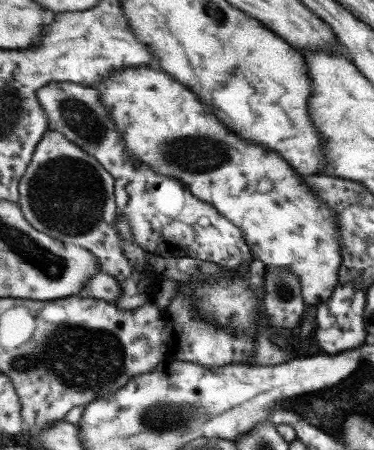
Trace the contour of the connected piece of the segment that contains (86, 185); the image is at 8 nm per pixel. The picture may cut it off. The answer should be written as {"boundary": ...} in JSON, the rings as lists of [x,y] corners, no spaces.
{"boundary":[[[49,130],[39,143],[35,159],[27,174],[23,176],[19,186],[21,195],[19,205],[23,208],[27,219],[43,233],[56,237],[59,241],[72,243],[87,248],[100,261],[100,271],[113,276],[122,289],[122,296],[117,300],[120,310],[136,310],[145,304],[154,302],[154,286],[147,285],[144,280],[144,263],[147,251],[142,246],[134,246],[127,242],[115,227],[119,214],[115,198],[115,176],[104,168],[94,156],[68,140],[64,133]]]}

